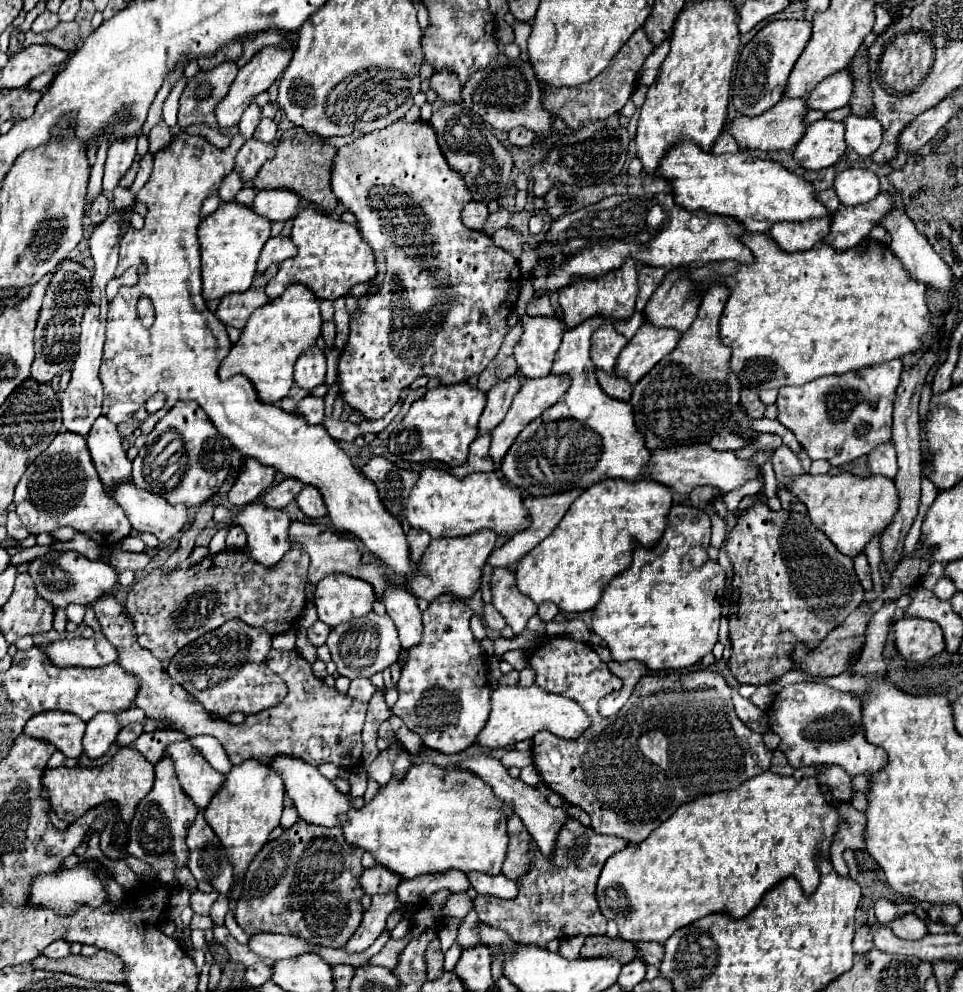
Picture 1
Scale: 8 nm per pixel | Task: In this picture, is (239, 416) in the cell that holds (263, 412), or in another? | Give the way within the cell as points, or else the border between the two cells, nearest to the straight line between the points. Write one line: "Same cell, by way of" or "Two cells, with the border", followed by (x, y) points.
Same cell, by way of (249, 407)

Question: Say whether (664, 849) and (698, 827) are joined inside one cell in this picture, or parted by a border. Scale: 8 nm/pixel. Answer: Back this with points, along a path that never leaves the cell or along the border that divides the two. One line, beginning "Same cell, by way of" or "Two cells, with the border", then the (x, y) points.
Same cell, by way of (679, 827)

